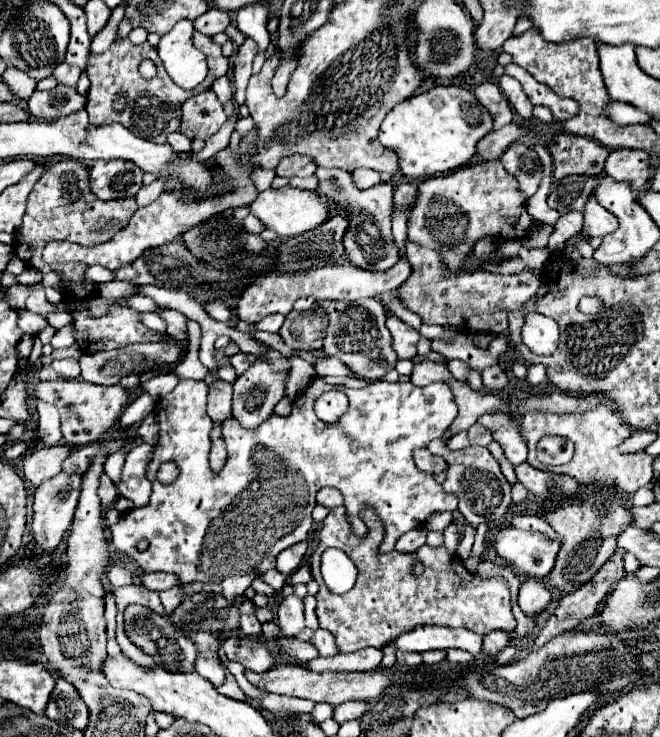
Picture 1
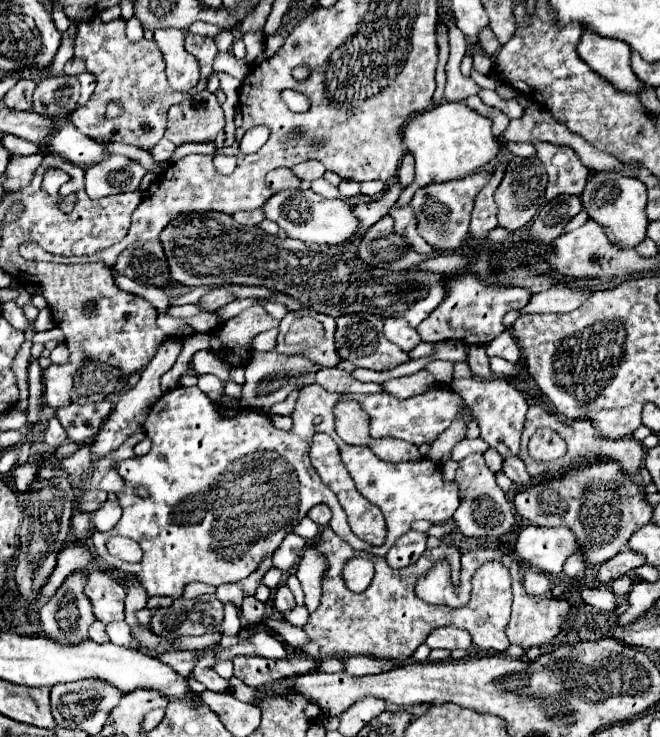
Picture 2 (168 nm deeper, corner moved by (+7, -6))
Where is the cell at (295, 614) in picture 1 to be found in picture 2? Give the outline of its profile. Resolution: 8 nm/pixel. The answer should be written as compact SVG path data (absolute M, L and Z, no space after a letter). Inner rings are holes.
M280 582L278 588L276 588L274 606L276 606L276 610L280 610L280 612L286 612L286 610L290 610L290 608L296 606L296 602L294 602L294 594L292 594L290 588L286 586L286 582Z

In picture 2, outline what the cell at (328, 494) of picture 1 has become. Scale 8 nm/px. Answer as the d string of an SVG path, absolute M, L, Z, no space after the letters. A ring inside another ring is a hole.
M318 504L318 506L314 506L314 508L308 512L308 518L314 520L316 524L320 524L320 526L326 526L326 524L330 522L330 516L332 516L332 514L330 514L330 510L328 510L326 504L324 504L324 506Z

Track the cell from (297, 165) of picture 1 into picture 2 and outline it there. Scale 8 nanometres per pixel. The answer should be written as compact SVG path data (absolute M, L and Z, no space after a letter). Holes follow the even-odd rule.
M308 160L308 162L302 162L298 164L296 168L292 168L292 172L304 180L304 182L314 182L318 178L322 178L322 174L326 172L326 168L318 162L318 160Z

